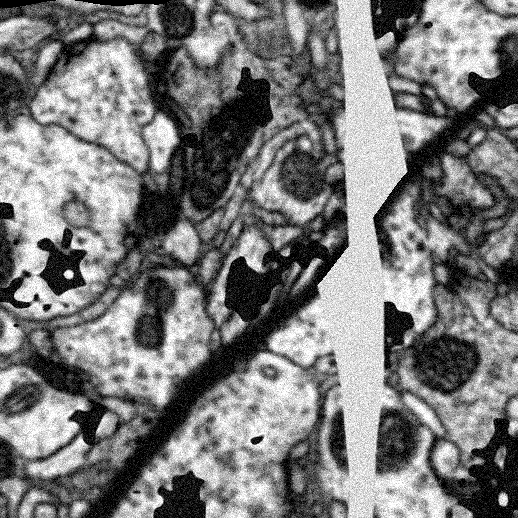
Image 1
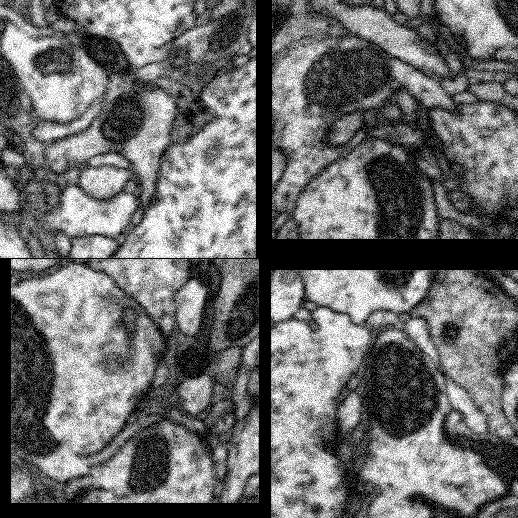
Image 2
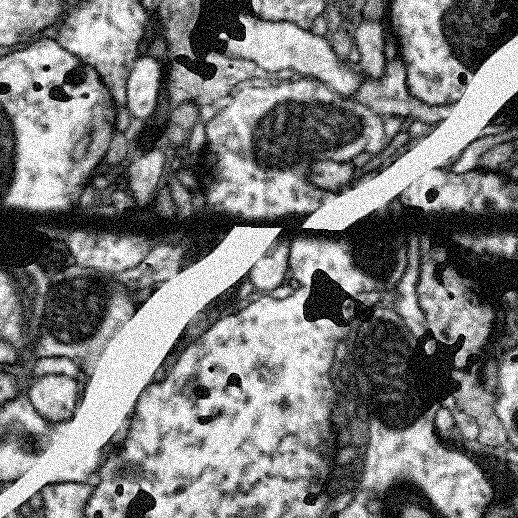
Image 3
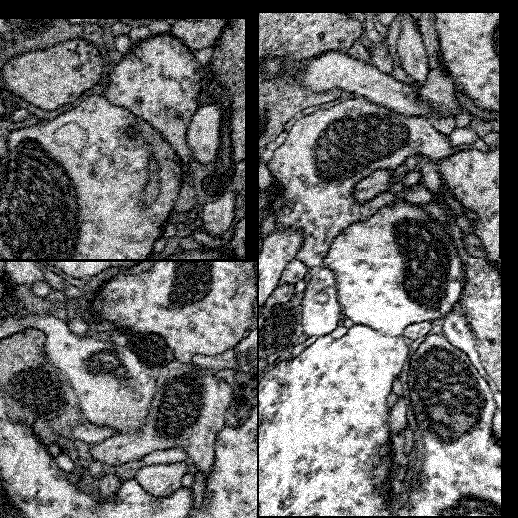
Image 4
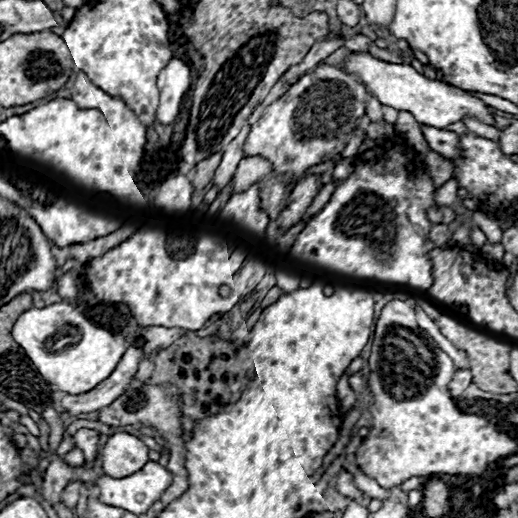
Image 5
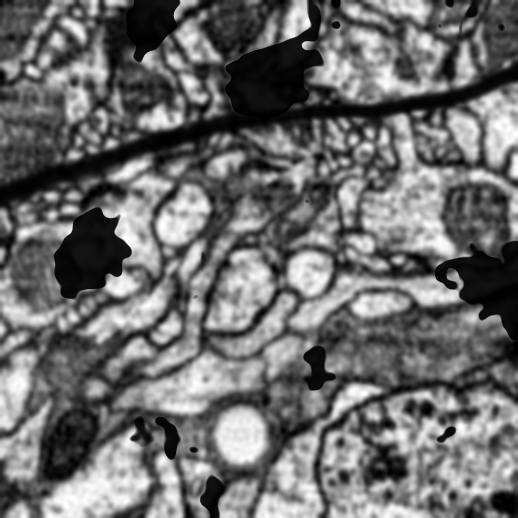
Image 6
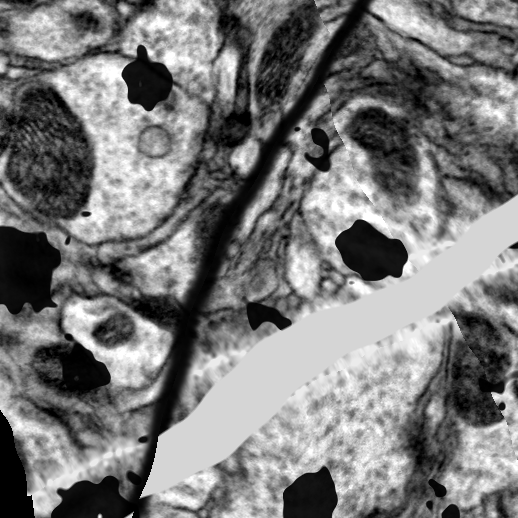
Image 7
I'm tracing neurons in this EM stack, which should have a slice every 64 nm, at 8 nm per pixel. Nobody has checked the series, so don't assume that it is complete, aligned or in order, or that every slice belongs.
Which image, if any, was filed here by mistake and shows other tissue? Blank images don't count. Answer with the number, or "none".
6

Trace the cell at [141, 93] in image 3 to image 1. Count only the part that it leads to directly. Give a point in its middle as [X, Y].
[164, 136]

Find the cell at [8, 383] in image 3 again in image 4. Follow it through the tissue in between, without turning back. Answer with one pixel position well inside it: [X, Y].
[109, 485]

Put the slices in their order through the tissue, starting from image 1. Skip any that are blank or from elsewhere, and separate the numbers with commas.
1, 5, 7, 2, 4, 3

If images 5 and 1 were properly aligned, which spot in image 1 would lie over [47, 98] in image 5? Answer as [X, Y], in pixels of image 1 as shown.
[8, 115]

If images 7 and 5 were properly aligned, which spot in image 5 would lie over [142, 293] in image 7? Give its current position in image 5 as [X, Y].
[97, 302]

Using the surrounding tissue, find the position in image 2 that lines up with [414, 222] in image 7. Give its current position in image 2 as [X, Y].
[405, 291]

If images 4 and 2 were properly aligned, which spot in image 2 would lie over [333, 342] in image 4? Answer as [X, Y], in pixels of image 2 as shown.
[296, 322]

